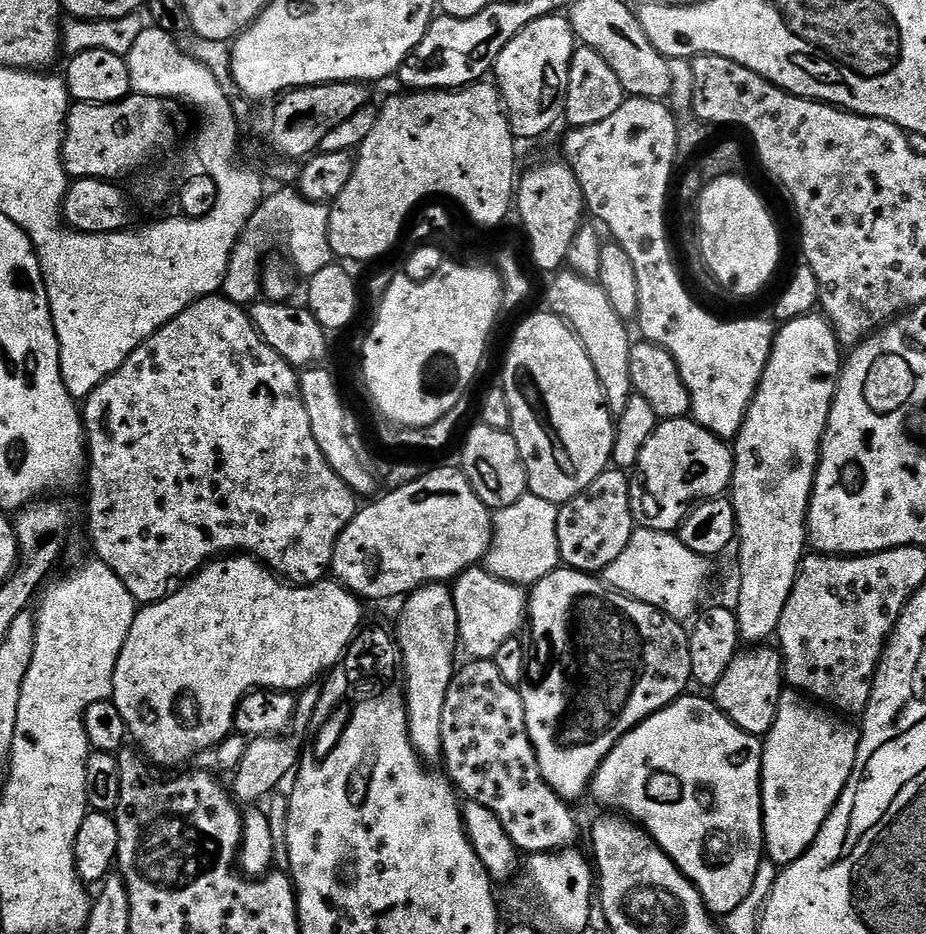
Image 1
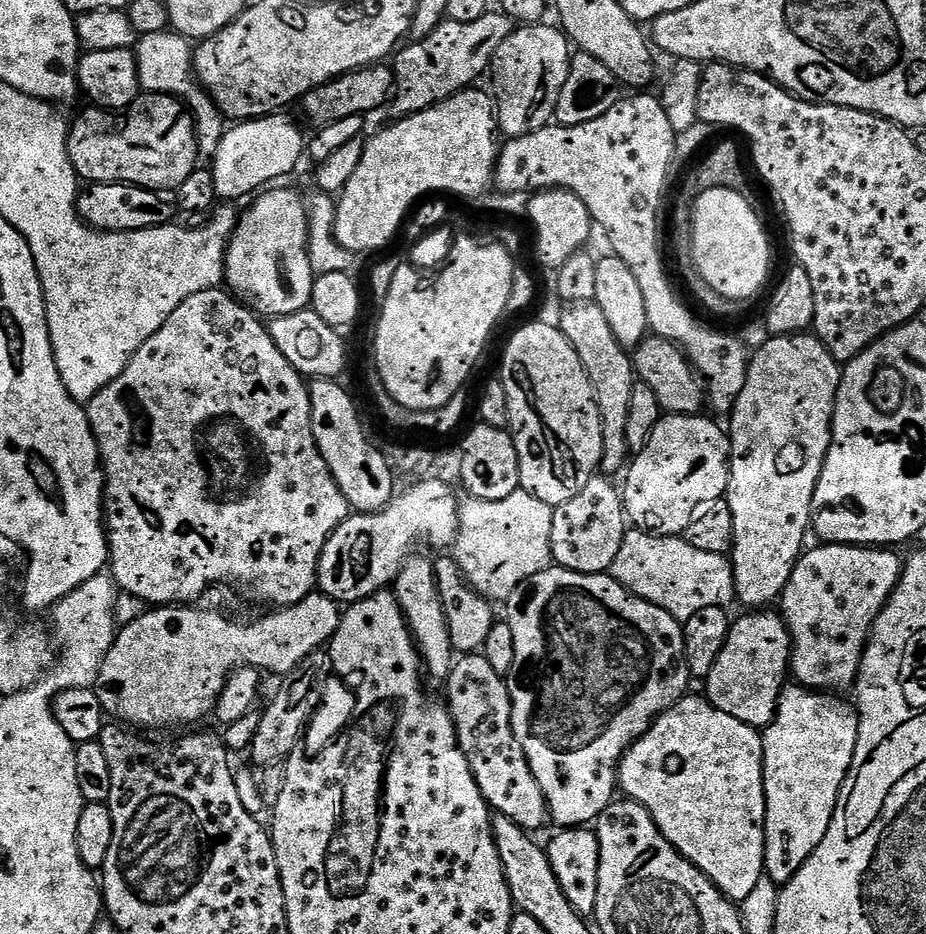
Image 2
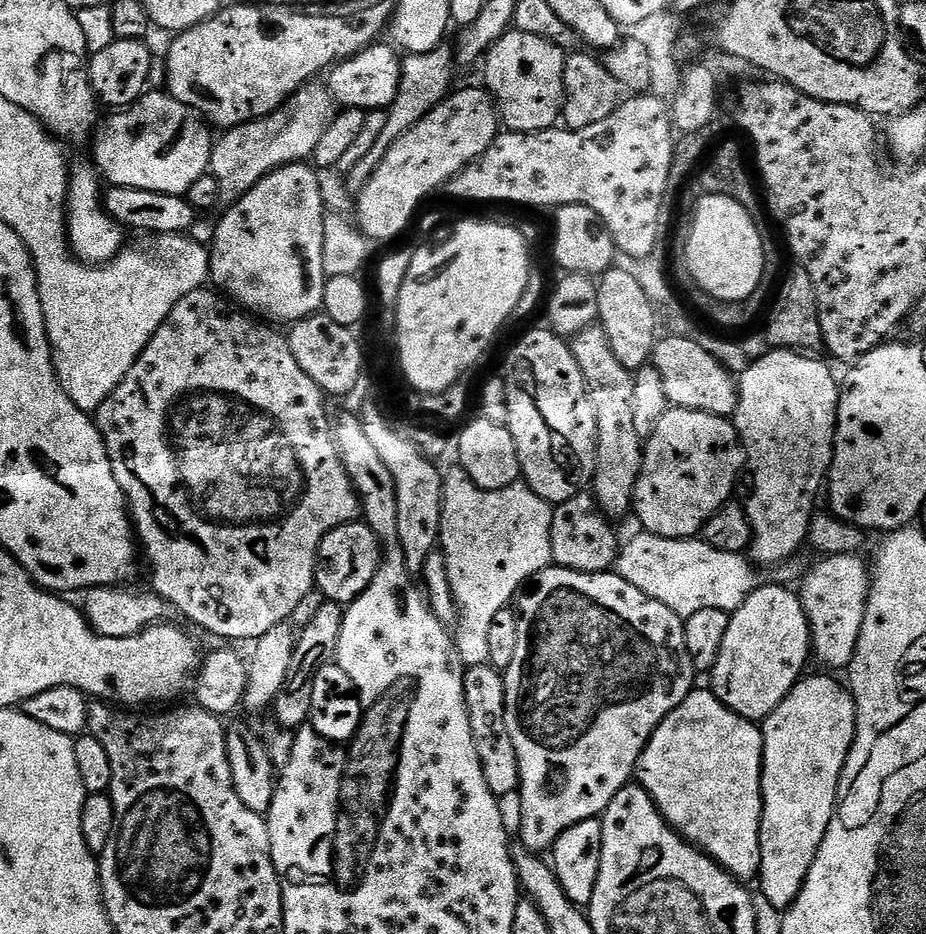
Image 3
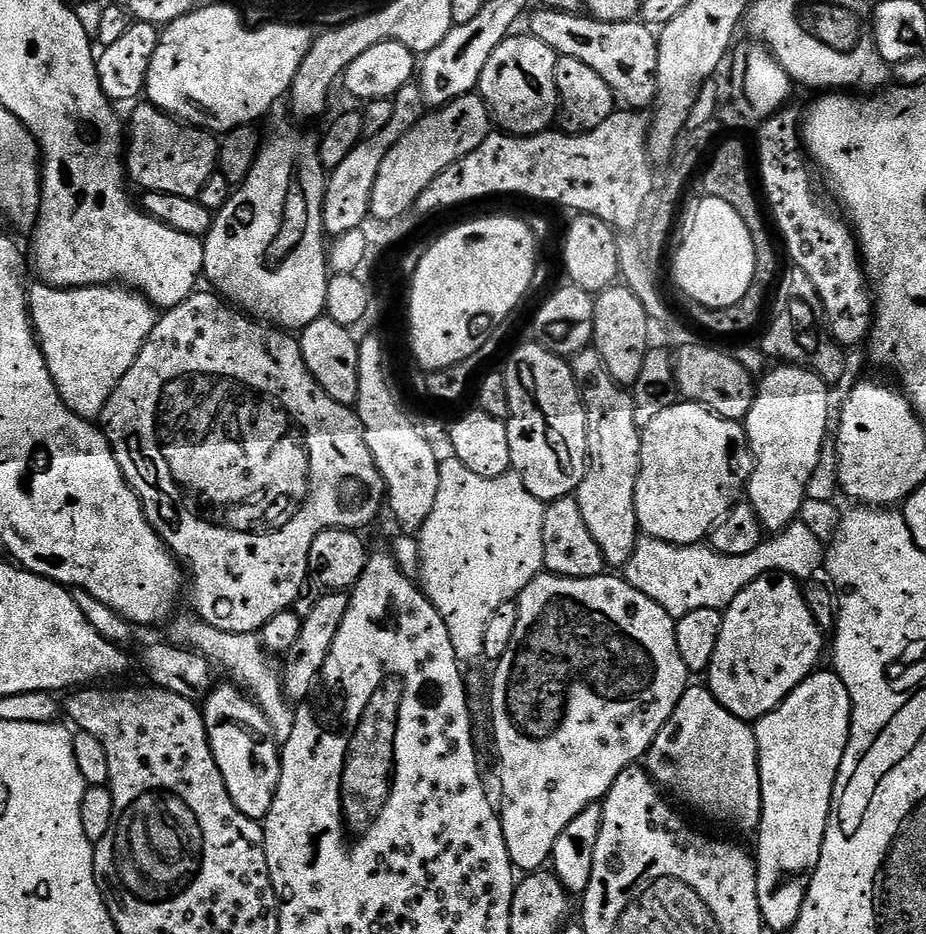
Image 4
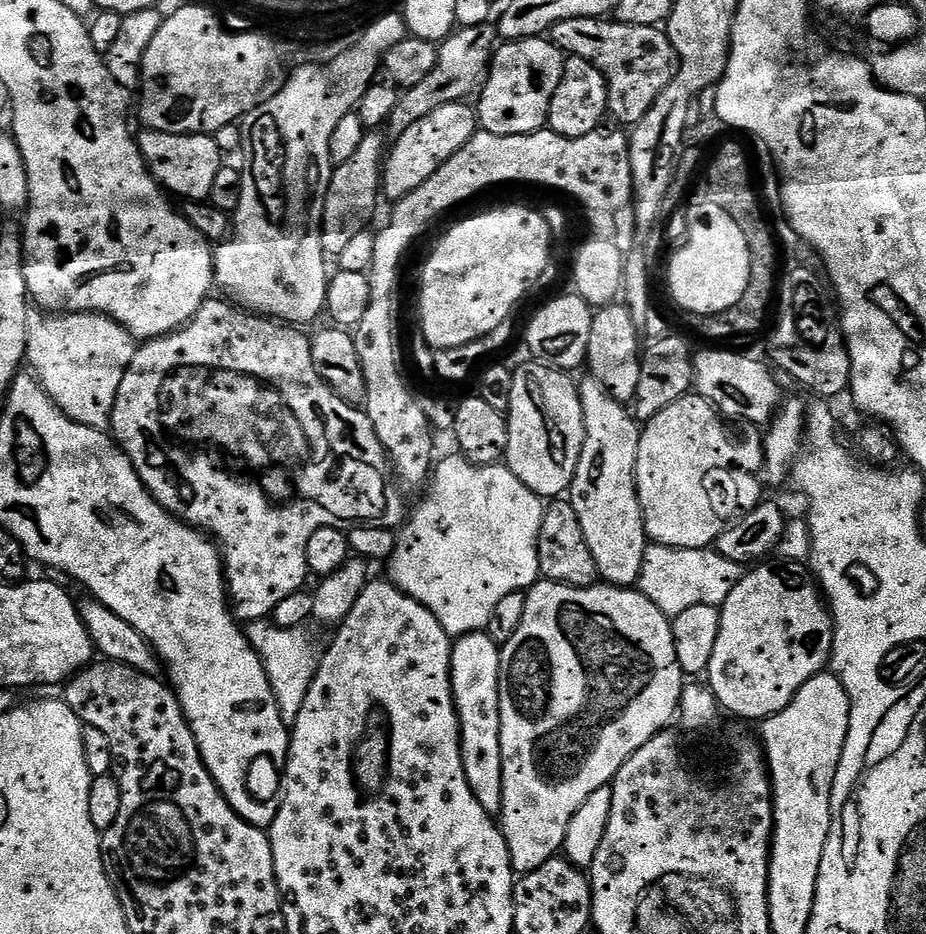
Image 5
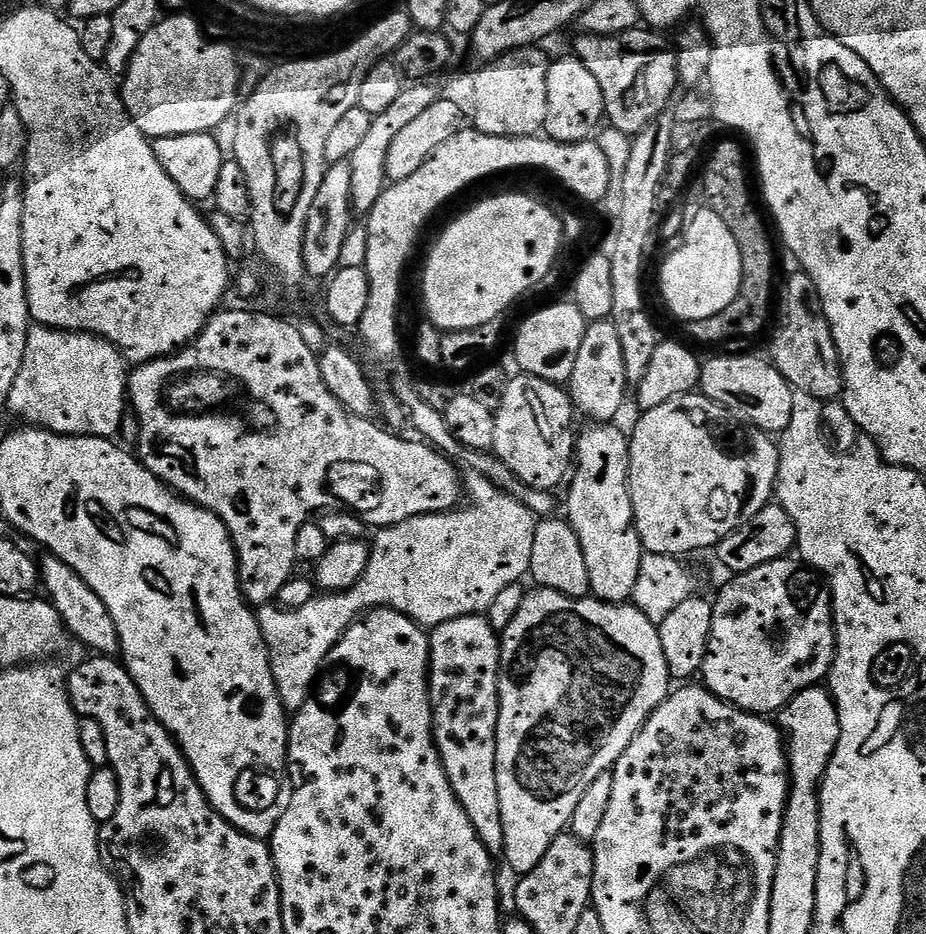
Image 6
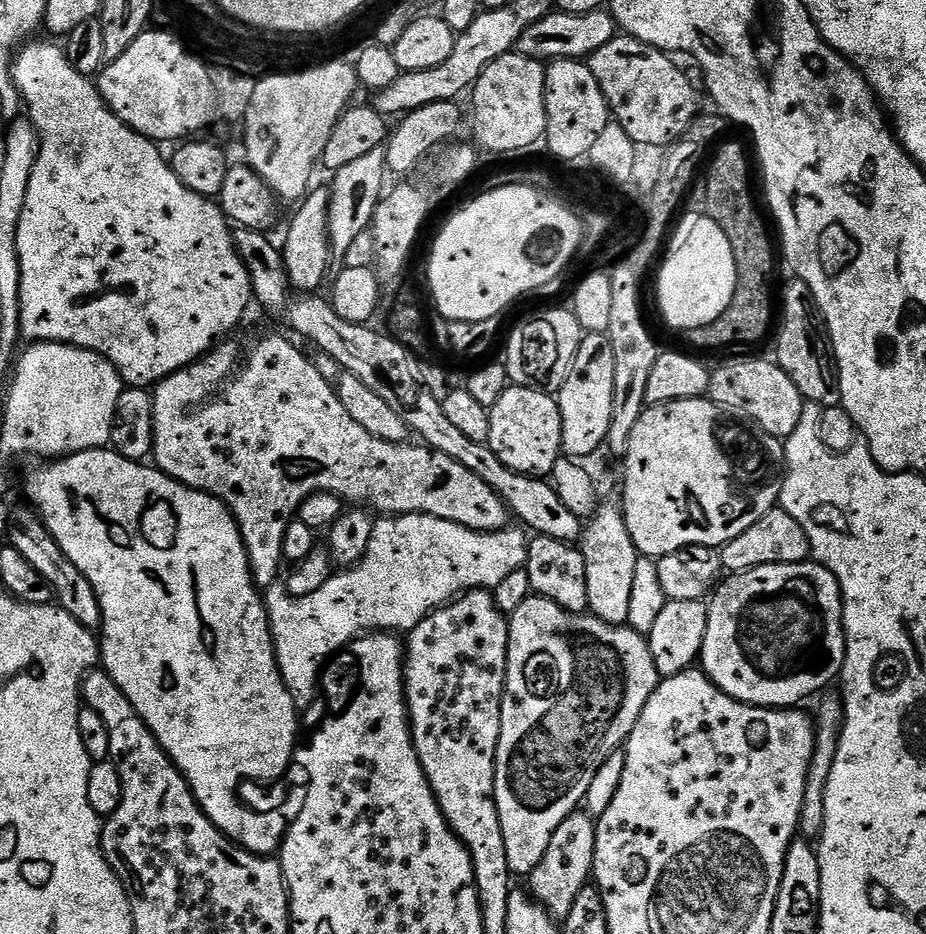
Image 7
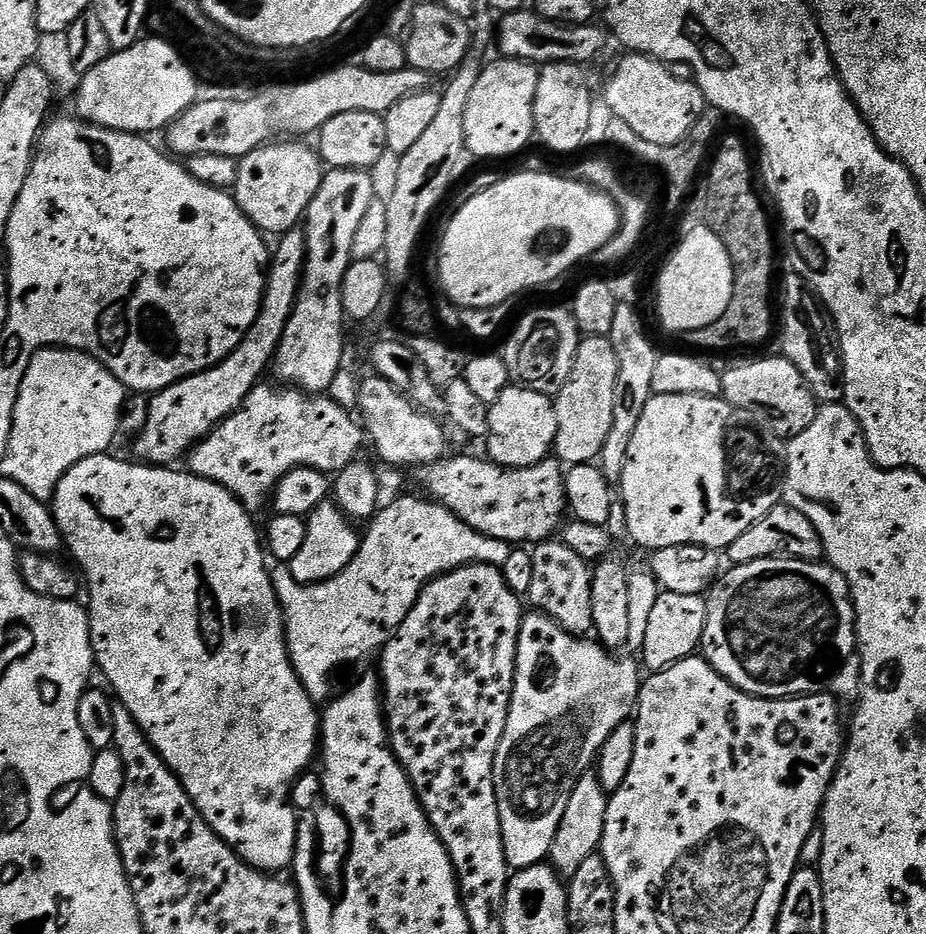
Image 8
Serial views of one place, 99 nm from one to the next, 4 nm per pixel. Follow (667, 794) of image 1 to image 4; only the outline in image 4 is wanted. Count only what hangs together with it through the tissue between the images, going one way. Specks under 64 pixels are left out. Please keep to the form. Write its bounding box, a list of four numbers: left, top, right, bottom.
[646,686,762,832]

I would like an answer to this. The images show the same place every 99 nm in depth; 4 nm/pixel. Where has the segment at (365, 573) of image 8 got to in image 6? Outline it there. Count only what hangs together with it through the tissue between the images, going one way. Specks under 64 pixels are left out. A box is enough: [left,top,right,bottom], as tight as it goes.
[258,479,538,714]

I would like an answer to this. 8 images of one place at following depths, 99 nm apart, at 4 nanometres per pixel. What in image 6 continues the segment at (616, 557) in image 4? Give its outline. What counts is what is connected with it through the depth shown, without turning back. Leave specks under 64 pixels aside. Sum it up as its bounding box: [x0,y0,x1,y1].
[566,422,644,604]

